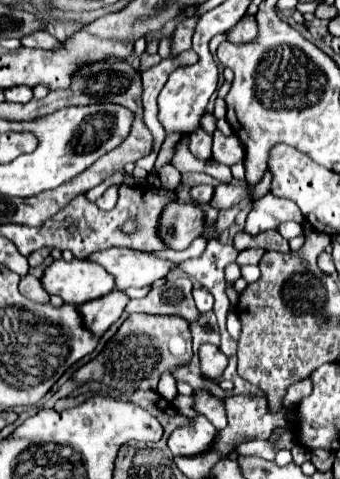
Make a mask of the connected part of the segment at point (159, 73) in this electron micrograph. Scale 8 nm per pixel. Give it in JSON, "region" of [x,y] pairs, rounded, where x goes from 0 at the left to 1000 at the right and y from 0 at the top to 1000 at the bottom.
{"region":[[[538,106],[526,113],[526,119],[479,123],[468,136],[421,148],[421,157],[415,157],[415,169],[421,169],[421,198],[415,198],[415,207],[421,207],[421,248],[426,248],[426,261],[438,265],[456,299],[450,299],[450,315],[397,340],[403,349],[444,357],[444,349],[450,349],[462,324],[468,324],[468,311],[485,294],[485,273],[462,253],[462,198],[479,186],[479,177],[491,173],[497,152],[526,138],[571,134],[582,125],[585,119],[574,106]]]}

